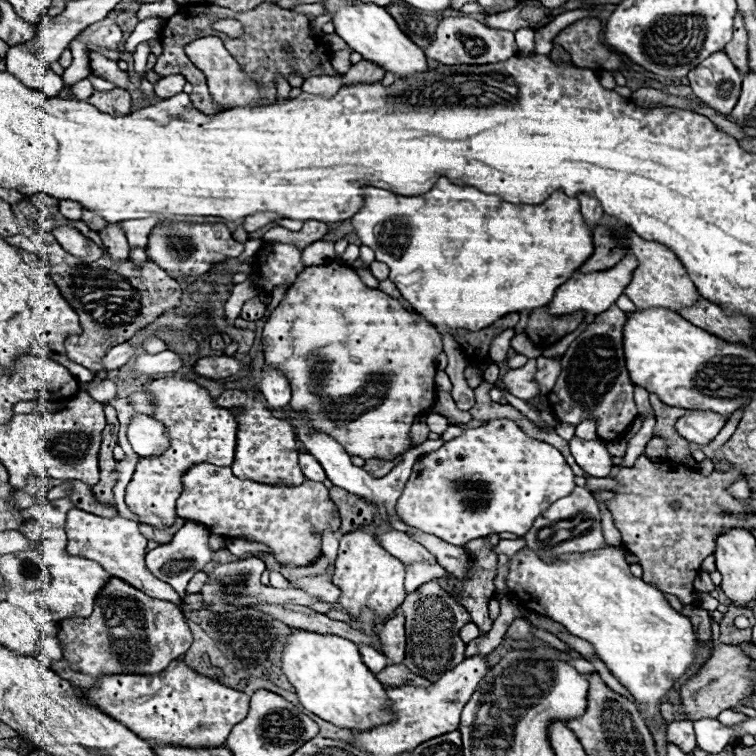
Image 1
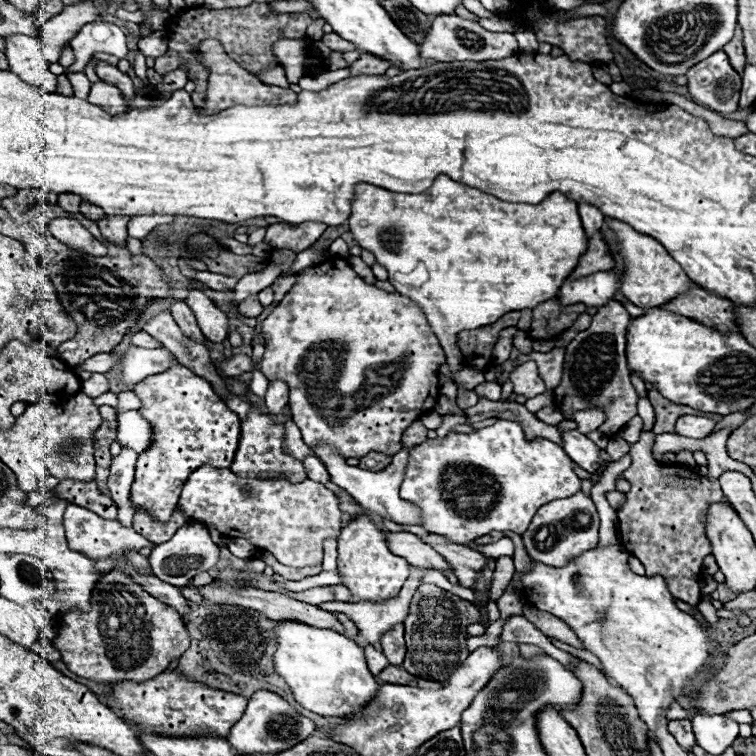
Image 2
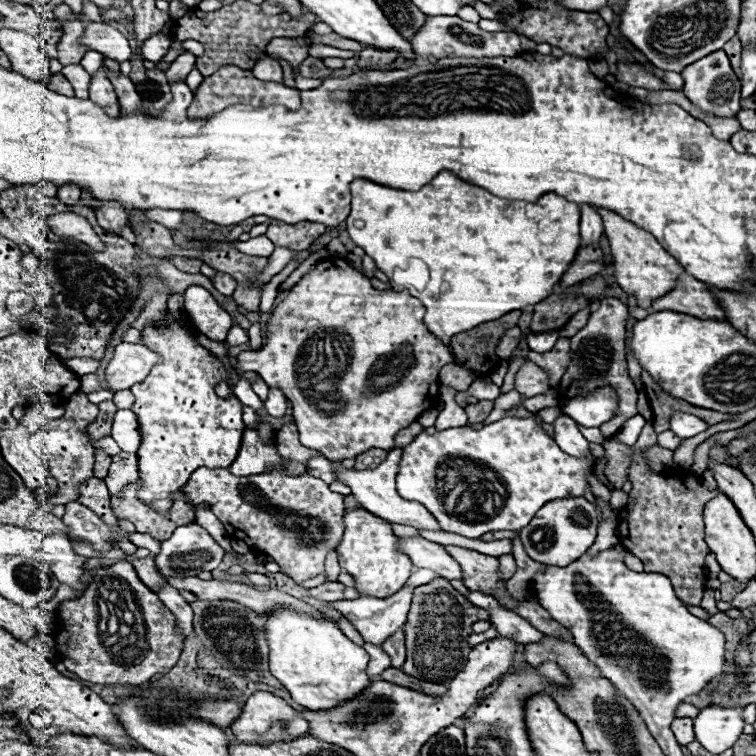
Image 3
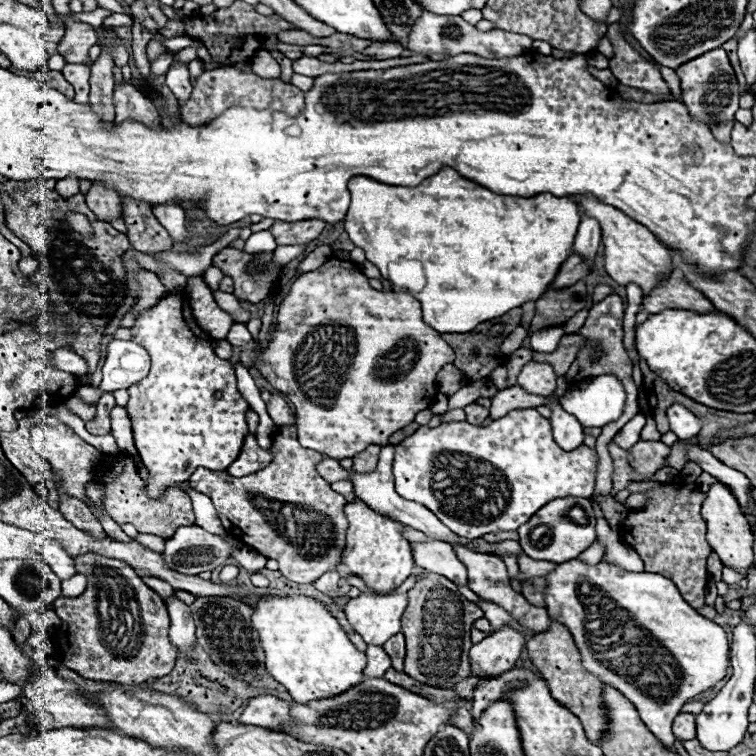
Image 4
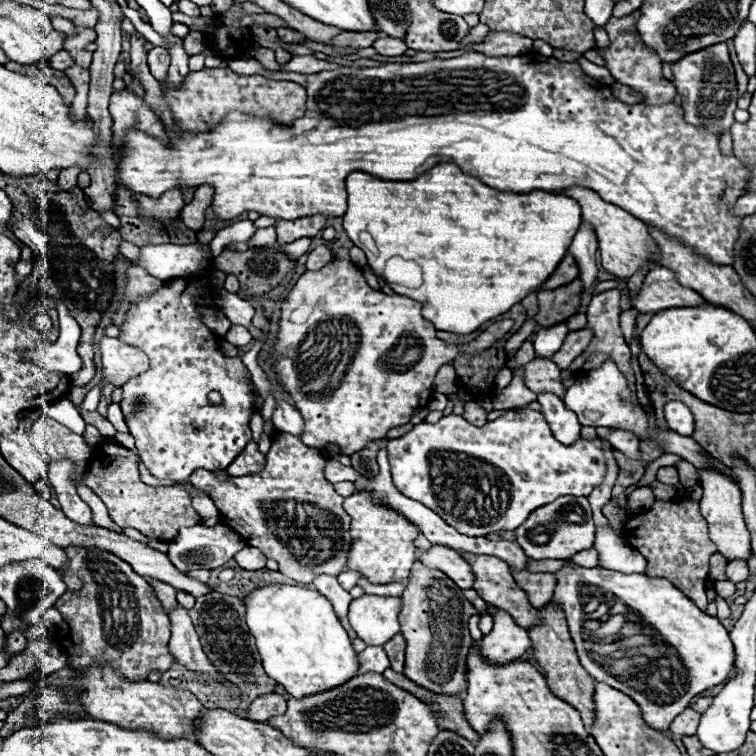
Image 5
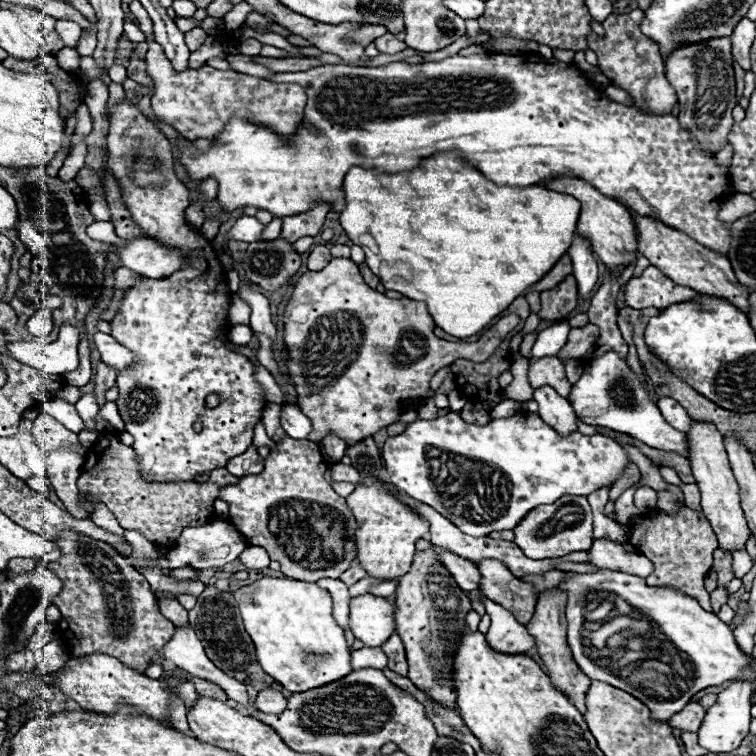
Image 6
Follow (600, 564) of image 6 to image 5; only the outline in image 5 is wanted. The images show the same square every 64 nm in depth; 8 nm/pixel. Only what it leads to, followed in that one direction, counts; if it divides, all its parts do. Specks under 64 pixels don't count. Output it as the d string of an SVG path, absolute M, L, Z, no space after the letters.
M596 528L594 546L600 552L600 566L624 574L646 572L646 560L638 552L632 552L632 548L624 540L620 540L620 536L610 528Z

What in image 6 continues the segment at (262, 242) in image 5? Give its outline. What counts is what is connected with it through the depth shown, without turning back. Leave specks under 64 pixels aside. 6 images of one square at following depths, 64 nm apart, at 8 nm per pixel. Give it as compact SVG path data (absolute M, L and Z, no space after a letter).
M274 218L270 224L266 224L260 240L274 240L276 236L280 236L280 228L282 228L282 218Z

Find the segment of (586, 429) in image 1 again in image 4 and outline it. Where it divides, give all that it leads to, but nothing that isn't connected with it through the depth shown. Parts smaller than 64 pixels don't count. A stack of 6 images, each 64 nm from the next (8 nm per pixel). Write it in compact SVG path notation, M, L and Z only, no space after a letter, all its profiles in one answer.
M606 374L568 390L558 402L566 412L574 414L582 426L600 428L622 416L624 400L622 384L612 374Z

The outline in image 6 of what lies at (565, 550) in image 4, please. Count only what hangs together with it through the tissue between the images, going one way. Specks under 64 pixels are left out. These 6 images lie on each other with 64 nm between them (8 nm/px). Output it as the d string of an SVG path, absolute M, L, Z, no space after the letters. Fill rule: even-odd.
M562 496L554 504L546 504L540 508L530 510L524 520L514 528L516 534L516 544L522 548L522 552L532 558L556 558L556 556L566 556L572 552L580 550L590 550L592 548L592 512L586 496ZM574 502L574 512L562 510L562 506L570 506Z

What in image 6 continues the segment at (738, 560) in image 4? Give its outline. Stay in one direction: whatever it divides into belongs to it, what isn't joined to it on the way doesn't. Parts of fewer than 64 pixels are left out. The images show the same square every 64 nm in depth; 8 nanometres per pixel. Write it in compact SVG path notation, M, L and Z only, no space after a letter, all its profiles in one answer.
M692 422L690 432L688 432L688 442L690 442L690 464L692 464L692 472L696 478L696 484L702 492L702 510L704 516L708 518L716 538L718 538L718 546L726 552L736 552L742 550L750 538L750 530L746 526L744 520L744 512L740 508L740 494L738 494L738 484L736 478L730 470L728 464L728 456L722 444L722 436L720 432L712 426L712 424L702 424L702 422Z

